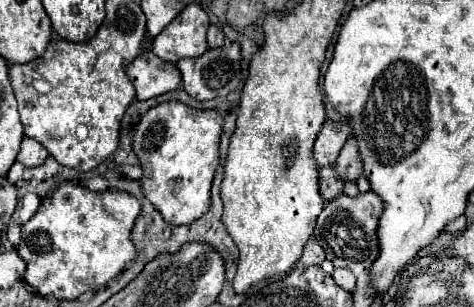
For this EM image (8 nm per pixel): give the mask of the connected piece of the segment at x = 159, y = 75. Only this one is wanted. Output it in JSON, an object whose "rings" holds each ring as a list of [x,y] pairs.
{"rings":[[[146,51],[138,55],[128,67],[126,67],[128,79],[136,87],[136,99],[152,99],[162,93],[168,93],[180,85],[180,73],[174,63],[162,61],[160,57],[154,57],[152,51]]]}

